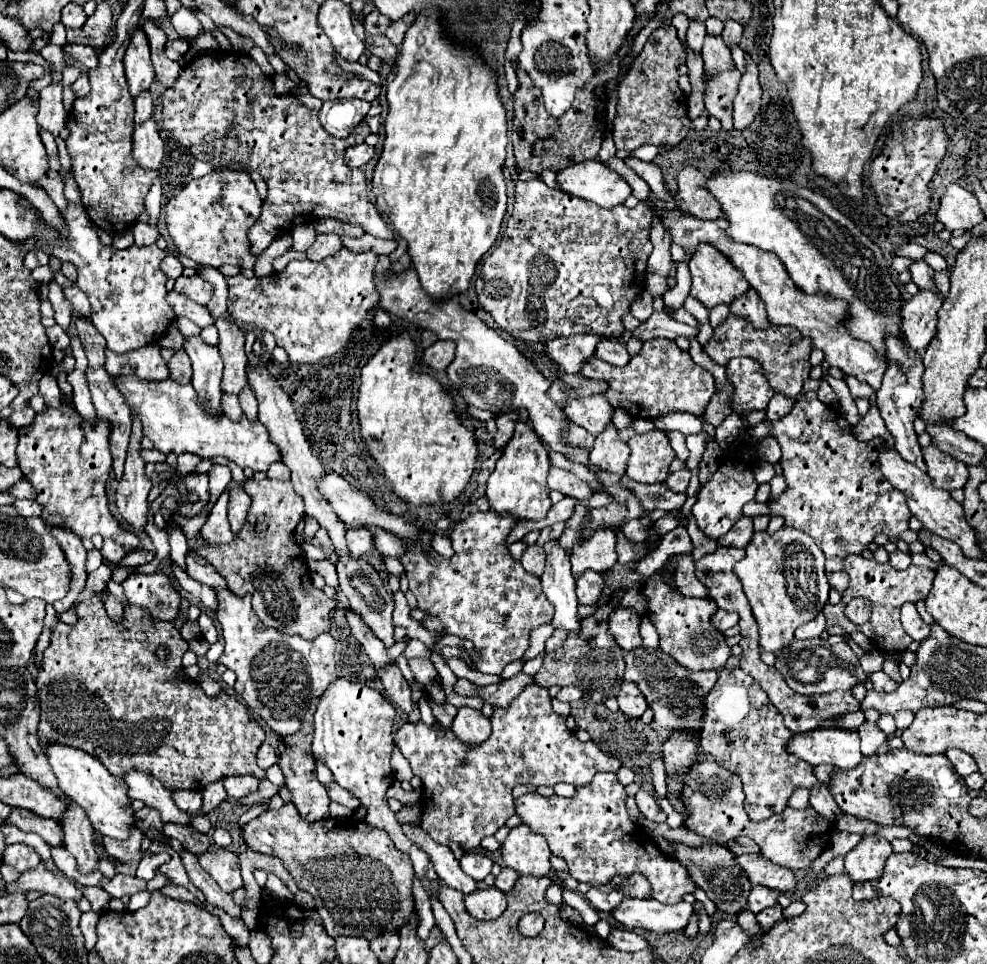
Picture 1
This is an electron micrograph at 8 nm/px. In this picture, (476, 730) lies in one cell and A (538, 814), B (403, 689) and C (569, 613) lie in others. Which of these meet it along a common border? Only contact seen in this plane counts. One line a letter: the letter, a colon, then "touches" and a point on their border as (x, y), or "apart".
A: apart
B: apart
C: apart

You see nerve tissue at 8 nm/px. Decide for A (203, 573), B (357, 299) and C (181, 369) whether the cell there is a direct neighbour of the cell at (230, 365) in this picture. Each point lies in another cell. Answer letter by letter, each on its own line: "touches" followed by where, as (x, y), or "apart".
A: apart
B: touches (237, 322)
C: apart

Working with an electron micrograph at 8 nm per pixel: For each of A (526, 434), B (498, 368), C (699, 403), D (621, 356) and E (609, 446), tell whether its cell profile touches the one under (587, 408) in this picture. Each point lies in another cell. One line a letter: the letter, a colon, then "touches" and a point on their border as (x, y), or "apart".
A: apart
B: touches (564, 414)
C: touches (607, 400)
D: apart
E: touches (604, 429)

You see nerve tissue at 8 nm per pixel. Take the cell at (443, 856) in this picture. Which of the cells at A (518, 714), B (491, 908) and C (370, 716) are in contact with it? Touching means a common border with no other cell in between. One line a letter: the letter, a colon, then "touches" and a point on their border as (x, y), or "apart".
A: touches (438, 842)
B: touches (472, 892)
C: touches (414, 843)

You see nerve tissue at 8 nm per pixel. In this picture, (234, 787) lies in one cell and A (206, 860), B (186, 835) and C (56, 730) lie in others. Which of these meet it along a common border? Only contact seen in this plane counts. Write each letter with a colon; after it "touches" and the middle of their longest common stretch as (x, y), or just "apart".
A: apart
B: apart
C: touches (242, 775)

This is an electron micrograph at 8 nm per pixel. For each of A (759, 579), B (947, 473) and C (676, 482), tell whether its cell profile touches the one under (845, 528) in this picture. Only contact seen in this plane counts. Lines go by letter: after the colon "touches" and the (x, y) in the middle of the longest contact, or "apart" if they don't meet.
A: touches (819, 549)
B: apart
C: apart

